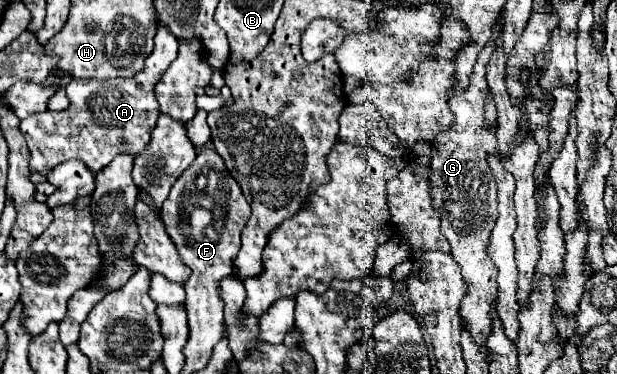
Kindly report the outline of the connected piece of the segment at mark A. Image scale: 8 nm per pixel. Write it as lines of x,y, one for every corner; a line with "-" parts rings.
159,27
155,35
155,49
147,57
143,71
135,73
131,79
73,79
67,85
67,97
71,99
69,109
33,113
31,117
23,119
21,133
25,135
31,151
31,171
47,175
55,165
61,165
69,159
79,159
87,165
87,169
97,173
121,151
129,151
133,157
139,155
151,141
151,131
161,115
153,89
159,77
175,61
178,49
179,41
165,27

